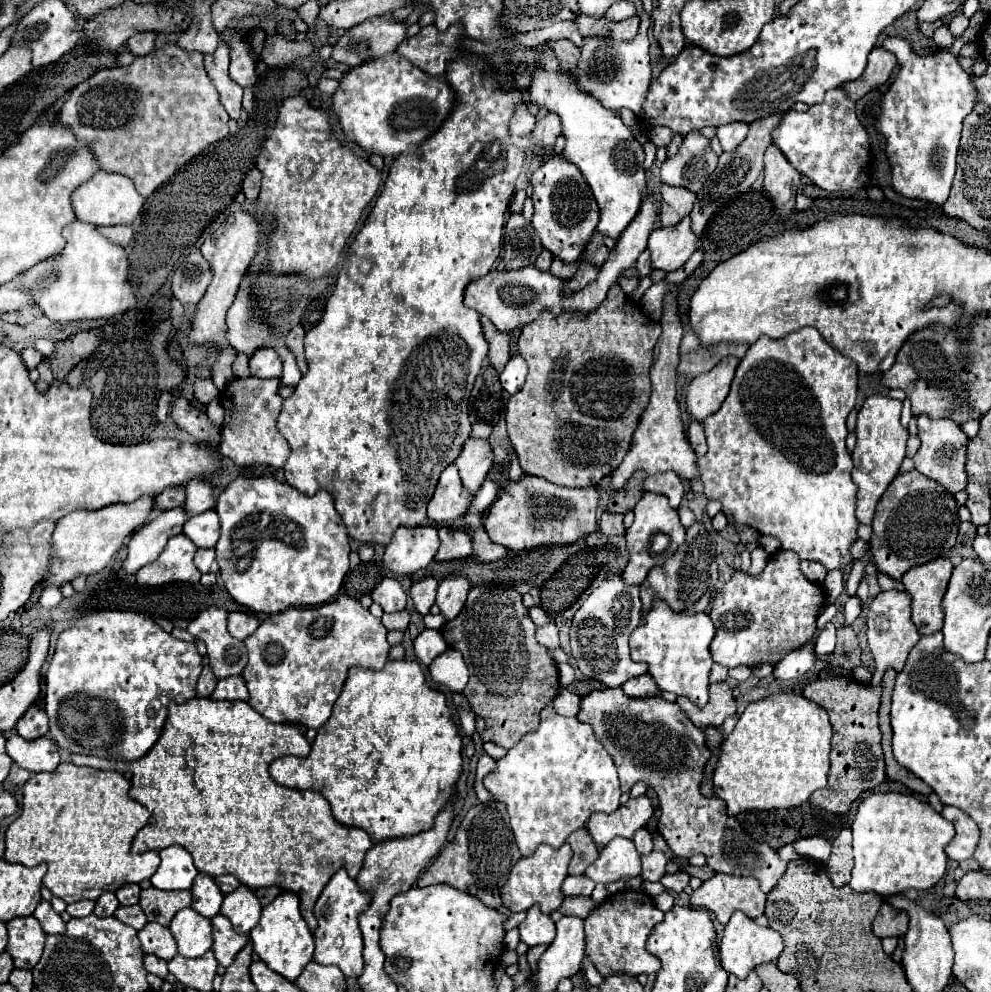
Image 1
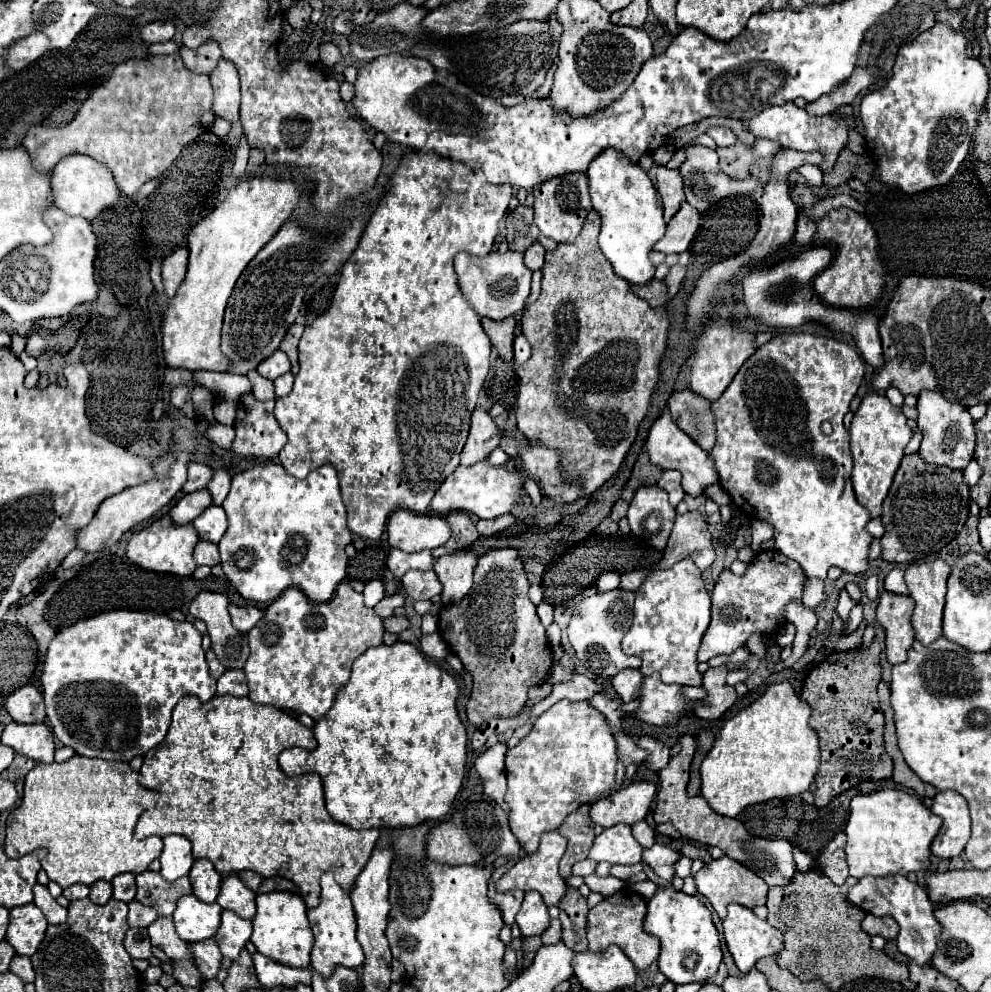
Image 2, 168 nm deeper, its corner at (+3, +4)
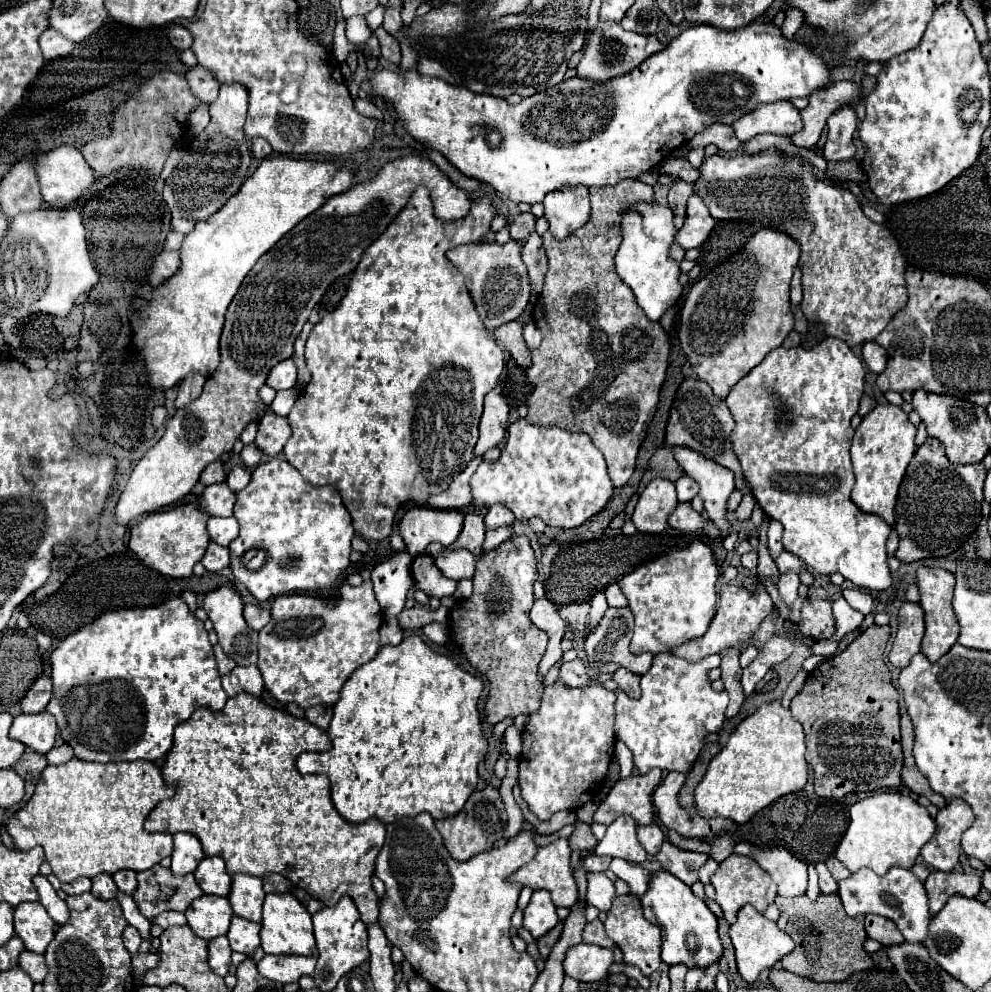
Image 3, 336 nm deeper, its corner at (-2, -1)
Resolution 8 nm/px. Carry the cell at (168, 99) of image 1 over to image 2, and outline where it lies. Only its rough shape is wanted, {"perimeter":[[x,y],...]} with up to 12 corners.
{"perimeter":[[179,52],[129,60],[69,124],[31,126],[43,172],[69,154],[133,196],[215,122]]}

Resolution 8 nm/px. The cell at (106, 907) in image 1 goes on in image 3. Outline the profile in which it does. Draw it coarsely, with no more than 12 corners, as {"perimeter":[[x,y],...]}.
{"perimeter":[[102,873],[92,879],[92,895],[114,899],[112,875]]}

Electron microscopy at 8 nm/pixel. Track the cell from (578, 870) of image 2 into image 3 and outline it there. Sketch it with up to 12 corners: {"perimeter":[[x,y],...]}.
{"perimeter":[[592,853],[584,859],[586,871],[600,873],[608,869],[612,857]]}

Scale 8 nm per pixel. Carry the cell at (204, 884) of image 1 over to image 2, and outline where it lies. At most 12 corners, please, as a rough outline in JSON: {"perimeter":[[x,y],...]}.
{"perimeter":[[195,860],[189,872],[193,894],[215,902],[221,874],[209,860]]}

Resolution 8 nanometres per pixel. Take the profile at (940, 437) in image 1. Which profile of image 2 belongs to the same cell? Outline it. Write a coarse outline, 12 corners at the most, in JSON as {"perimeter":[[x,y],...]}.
{"perimeter":[[939,392],[917,396],[919,454],[965,470],[975,430],[967,408]]}

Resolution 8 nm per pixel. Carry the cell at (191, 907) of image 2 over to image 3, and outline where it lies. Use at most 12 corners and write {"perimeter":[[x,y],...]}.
{"perimeter":[[202,895],[186,909],[192,931],[208,941],[228,931],[228,897]]}

